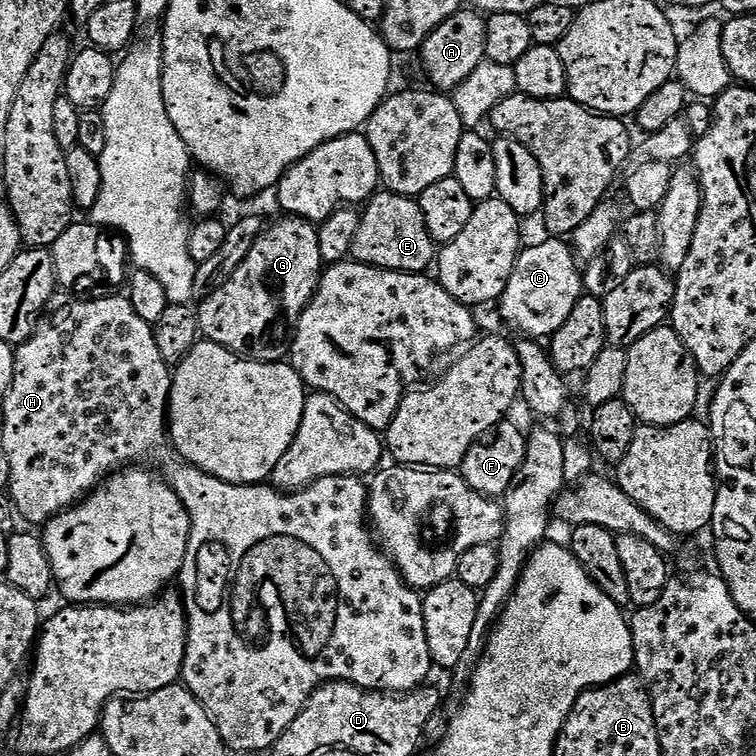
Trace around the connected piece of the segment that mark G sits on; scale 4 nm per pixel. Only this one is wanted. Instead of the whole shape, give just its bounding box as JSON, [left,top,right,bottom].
[198,218,326,364]

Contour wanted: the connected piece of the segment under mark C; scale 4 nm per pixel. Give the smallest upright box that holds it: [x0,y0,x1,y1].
[500,238,585,338]

